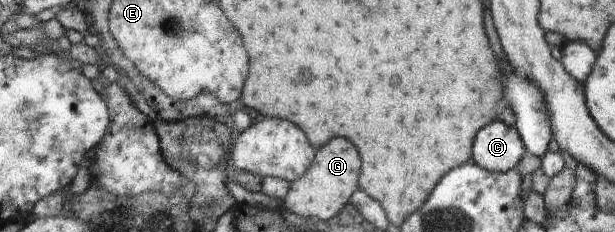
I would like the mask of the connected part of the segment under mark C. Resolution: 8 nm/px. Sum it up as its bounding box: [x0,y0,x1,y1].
[474,119,525,172]

